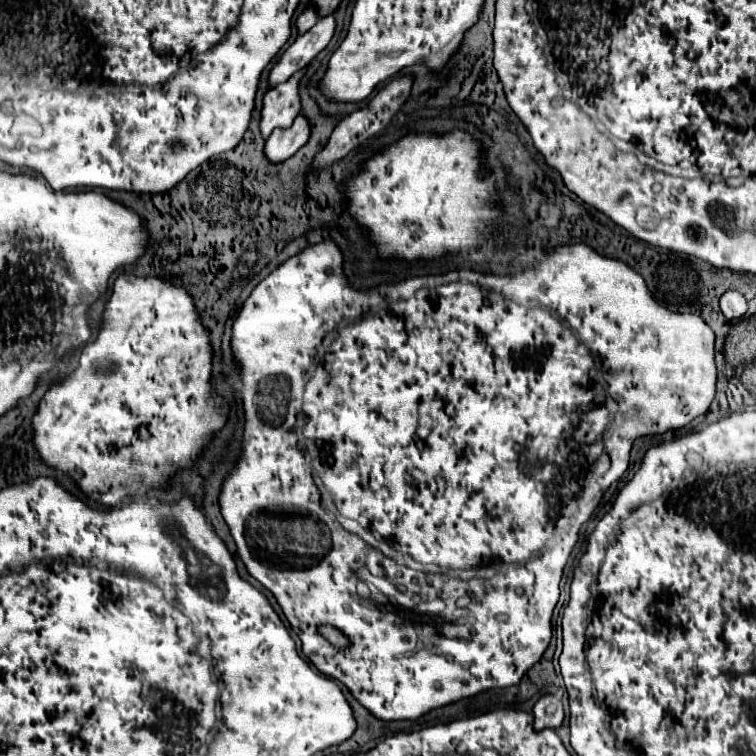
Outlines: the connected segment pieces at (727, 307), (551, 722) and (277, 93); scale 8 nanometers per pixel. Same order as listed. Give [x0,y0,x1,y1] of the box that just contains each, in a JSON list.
[[721,290,747,320],[533,694,563,732],[261,70,305,138]]

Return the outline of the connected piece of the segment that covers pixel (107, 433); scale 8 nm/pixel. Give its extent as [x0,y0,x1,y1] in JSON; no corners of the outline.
[33,274,227,506]

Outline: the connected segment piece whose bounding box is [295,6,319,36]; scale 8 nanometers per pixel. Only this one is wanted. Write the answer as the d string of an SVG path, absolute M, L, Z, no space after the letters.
M309 6L309 8L305 8L305 12L297 18L297 22L295 22L295 28L297 28L297 34L301 36L301 34L305 34L311 26L315 26L315 22L317 22L319 18L317 18L317 12L313 12L313 8Z

